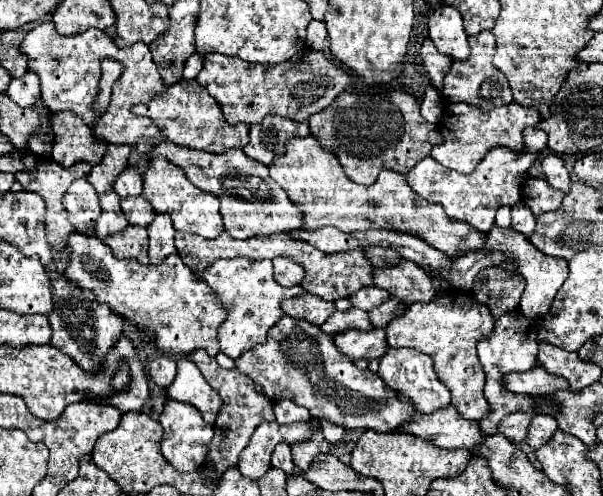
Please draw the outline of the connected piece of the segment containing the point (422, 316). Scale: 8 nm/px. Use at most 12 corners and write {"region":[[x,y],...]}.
{"region":[[472,294],[408,306],[392,348],[430,354],[466,420],[490,414],[476,344],[494,318]]}

